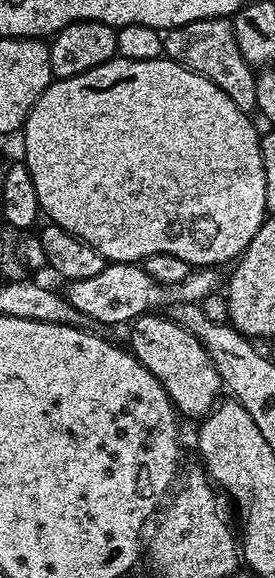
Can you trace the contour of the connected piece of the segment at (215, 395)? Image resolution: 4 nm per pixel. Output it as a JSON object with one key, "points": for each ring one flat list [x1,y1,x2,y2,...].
{"points":[[163,313,141,315,130,324,129,330,131,354,138,357,141,365,145,365,145,369,149,369,149,373,153,373,157,381,161,381,165,393,169,393,171,403,180,416,187,418,188,415,194,421,206,417,211,408,220,402,219,391,224,390,224,385,201,341,197,341,197,337,189,333,189,329,183,329]]}

